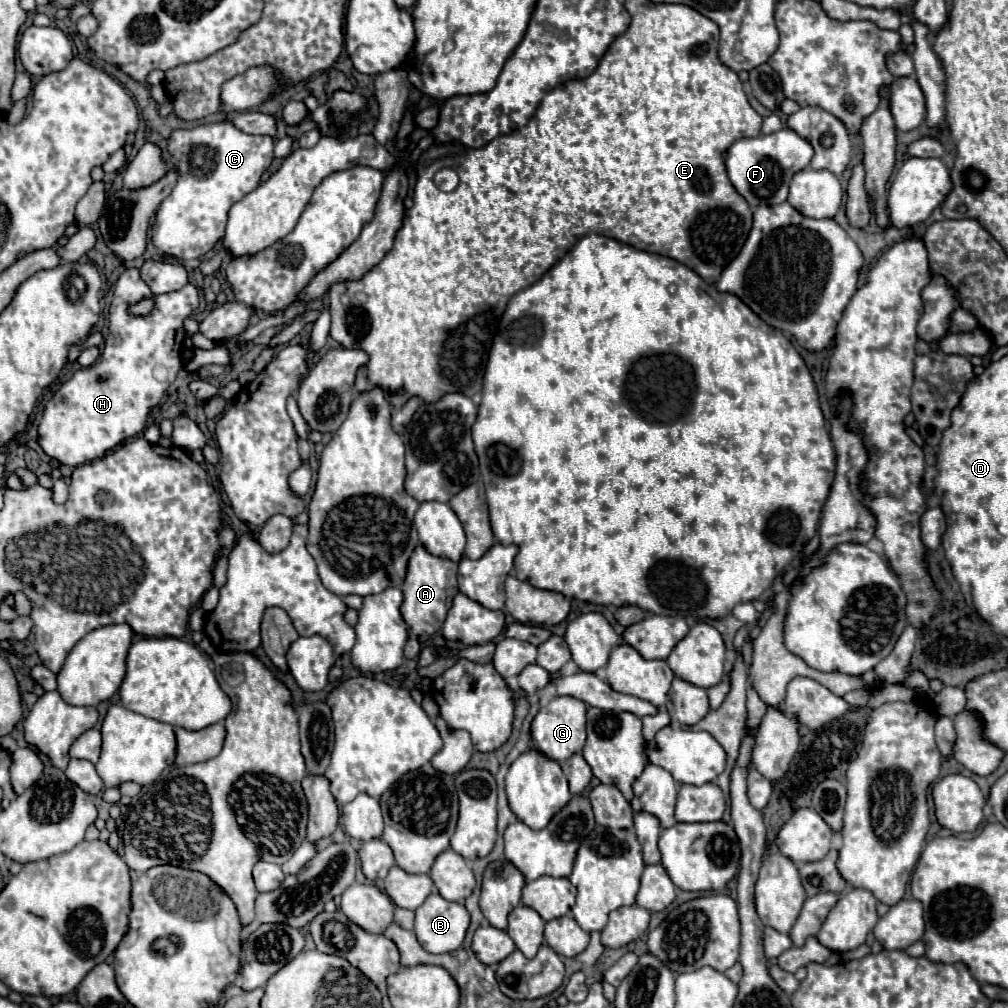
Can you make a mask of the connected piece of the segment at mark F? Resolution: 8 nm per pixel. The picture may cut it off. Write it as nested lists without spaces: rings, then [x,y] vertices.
[[[782,128],[772,134],[760,134],[756,138],[736,140],[726,154],[726,168],[730,182],[752,208],[764,204],[774,206],[786,200],[792,174],[796,174],[796,170],[804,170],[810,164],[812,156],[814,150],[806,138],[798,136],[790,128]]]

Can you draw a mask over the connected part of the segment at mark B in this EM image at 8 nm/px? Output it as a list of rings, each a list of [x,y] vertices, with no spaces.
[[[434,892],[416,910],[414,932],[424,950],[432,954],[442,954],[460,948],[468,924],[470,914],[464,904],[448,902],[438,892]]]

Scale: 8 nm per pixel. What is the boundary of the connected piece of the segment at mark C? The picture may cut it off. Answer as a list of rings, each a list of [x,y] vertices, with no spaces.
[[[224,118],[220,122],[200,124],[194,128],[176,128],[168,136],[168,152],[172,156],[172,164],[178,172],[178,180],[174,190],[168,198],[160,204],[160,210],[156,212],[156,222],[152,228],[152,242],[158,250],[166,252],[172,258],[200,258],[206,252],[214,248],[218,240],[224,236],[228,210],[232,204],[236,204],[240,198],[244,198],[248,192],[252,192],[260,184],[260,176],[266,172],[266,168],[274,160],[274,140],[268,136],[254,136],[246,134],[240,128],[232,124],[230,118]]]

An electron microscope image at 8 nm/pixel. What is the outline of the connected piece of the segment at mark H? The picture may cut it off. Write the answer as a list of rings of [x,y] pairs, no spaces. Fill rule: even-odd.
[[[126,268],[116,286],[114,286],[114,300],[110,304],[108,312],[108,336],[104,338],[104,348],[100,352],[100,358],[78,372],[70,380],[66,380],[54,396],[46,402],[42,420],[38,424],[38,444],[42,450],[52,456],[54,460],[66,464],[66,466],[80,466],[86,464],[94,458],[104,456],[108,450],[118,446],[120,442],[138,436],[146,428],[146,418],[152,406],[160,402],[168,386],[174,382],[176,374],[182,370],[182,350],[184,350],[184,320],[192,316],[192,312],[198,308],[200,298],[198,298],[198,288],[194,284],[186,284],[180,290],[158,294],[154,312],[148,316],[130,316],[126,312],[128,304],[134,304],[146,296],[152,296],[148,284],[140,278],[138,268]]]

